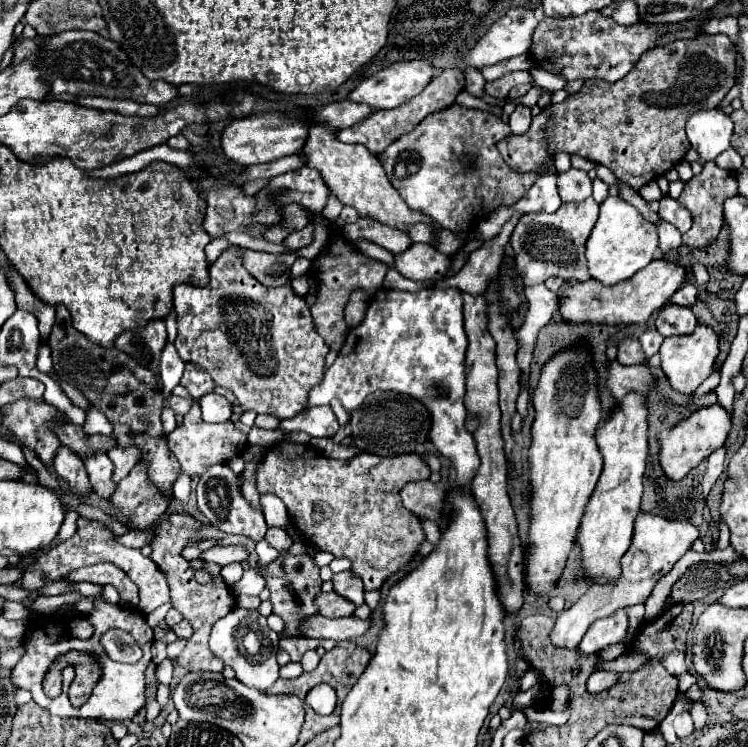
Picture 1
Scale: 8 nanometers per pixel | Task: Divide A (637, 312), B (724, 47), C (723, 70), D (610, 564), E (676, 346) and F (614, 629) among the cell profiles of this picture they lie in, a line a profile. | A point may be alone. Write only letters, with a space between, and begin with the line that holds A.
A
B C
D
E
F

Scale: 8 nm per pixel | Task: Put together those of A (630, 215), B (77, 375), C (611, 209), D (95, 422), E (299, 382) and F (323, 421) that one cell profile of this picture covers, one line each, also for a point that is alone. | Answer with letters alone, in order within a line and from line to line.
A C
B
D
E
F

